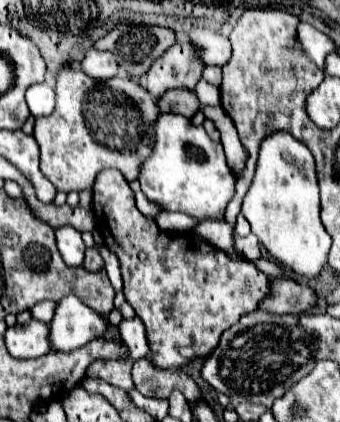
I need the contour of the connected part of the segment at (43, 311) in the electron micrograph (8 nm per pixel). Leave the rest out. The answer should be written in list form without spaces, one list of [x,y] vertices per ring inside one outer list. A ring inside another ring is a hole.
[[[40,302],[36,306],[30,308],[30,314],[34,320],[40,320],[40,322],[46,322],[46,318],[50,318],[54,314],[54,302]]]

